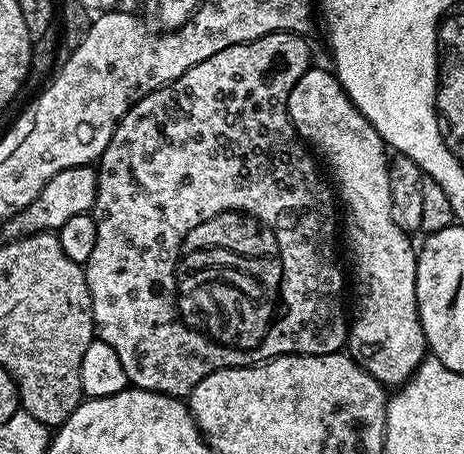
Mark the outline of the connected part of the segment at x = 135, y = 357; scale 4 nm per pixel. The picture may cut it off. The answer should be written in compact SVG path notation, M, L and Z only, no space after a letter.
M278 31L215 51L211 59L195 63L179 79L136 101L123 115L111 135L111 143L96 162L97 194L91 210L95 219L95 251L91 251L91 259L83 268L93 304L96 336L115 347L115 355L119 355L119 363L123 363L132 388L185 399L201 380L220 369L242 369L245 365L260 365L272 357L294 353L327 355L346 348L349 321L341 296L347 293L347 277L341 274L341 265L337 262L339 205L330 182L317 178L318 162L297 136L289 118L291 87L311 68L305 39L299 33Z

